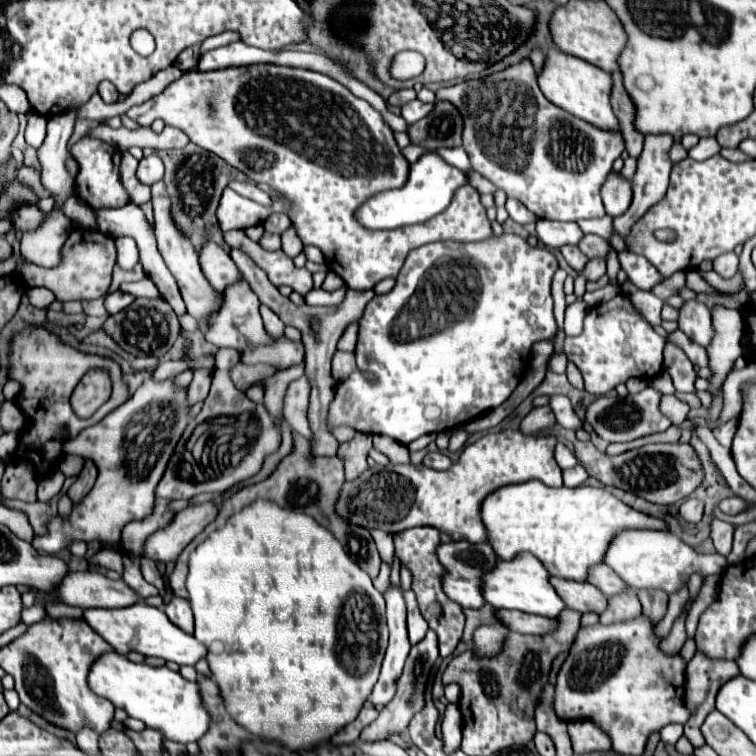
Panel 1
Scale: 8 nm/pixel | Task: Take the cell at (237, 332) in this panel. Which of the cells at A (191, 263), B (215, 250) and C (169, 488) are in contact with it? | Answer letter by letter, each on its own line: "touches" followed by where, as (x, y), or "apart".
A: touches (219, 306)
B: touches (230, 283)
C: touches (234, 348)

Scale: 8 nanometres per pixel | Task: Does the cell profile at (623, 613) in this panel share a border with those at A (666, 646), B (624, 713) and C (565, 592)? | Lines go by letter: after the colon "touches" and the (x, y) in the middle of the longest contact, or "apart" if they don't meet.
A: apart
B: touches (619, 622)
C: touches (606, 607)

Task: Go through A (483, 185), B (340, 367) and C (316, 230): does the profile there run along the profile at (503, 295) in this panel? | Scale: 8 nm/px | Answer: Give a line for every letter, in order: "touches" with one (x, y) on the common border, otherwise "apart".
A: apart
B: touches (353, 370)
C: touches (439, 241)

